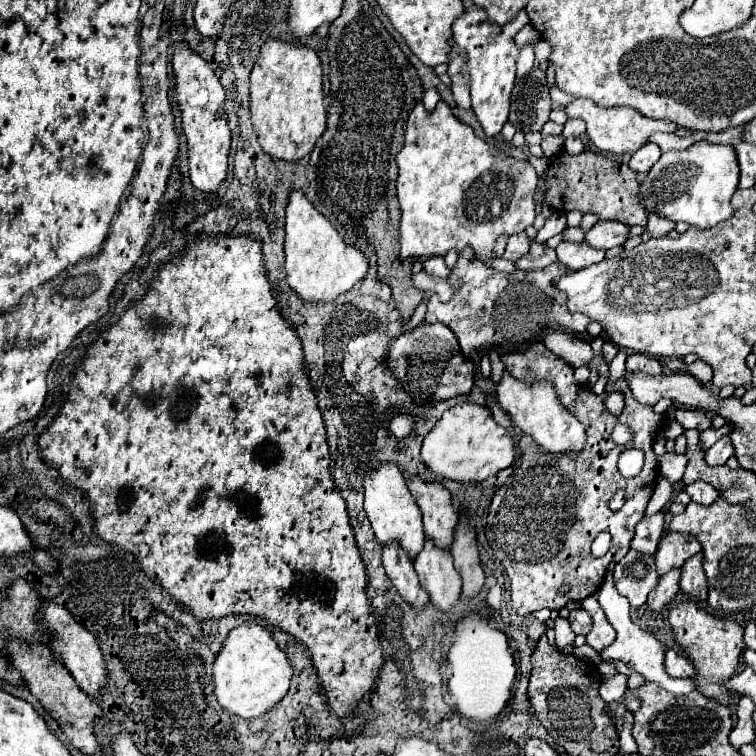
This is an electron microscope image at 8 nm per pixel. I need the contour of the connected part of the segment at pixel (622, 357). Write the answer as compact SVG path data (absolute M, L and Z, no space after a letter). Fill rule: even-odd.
M619 350L619 354L613 358L613 362L609 364L609 380L607 382L607 390L611 389L615 380L619 380L625 374L625 360L627 360L629 352L627 350Z

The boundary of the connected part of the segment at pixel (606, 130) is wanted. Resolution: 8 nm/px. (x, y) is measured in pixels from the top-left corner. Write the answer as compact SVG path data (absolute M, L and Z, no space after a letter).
M575 100L565 110L567 110L569 118L581 118L587 124L587 136L601 152L611 152L611 154L635 154L641 146L645 146L649 142L651 134L677 130L677 126L669 120L643 118L637 110L631 110L627 106L623 106L623 108L599 108L595 102Z

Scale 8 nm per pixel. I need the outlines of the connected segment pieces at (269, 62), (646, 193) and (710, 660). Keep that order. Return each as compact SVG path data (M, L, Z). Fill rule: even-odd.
M269 38L251 70L251 120L263 152L279 160L301 160L311 154L317 139L325 131L323 104L323 68L309 46Z
M699 140L681 152L661 154L657 164L641 182L641 196L647 202L647 212L665 214L673 222L687 222L699 228L713 228L731 218L731 196L739 184L739 162L733 146L709 144Z
M683 600L683 602L675 602L669 608L669 622L673 626L677 644L683 648L683 652L697 668L697 674L693 678L697 680L699 692L703 692L707 698L715 698L725 706L731 706L731 698L723 688L723 684L734 675L742 649L745 649L744 628L737 626L740 625L737 618L733 616L719 618L709 614L695 600Z

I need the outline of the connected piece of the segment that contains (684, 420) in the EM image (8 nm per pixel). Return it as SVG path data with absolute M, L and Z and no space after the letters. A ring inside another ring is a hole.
M679 408L675 418L685 426L685 428L693 428L693 430L707 430L711 428L711 420L703 410L683 410Z

